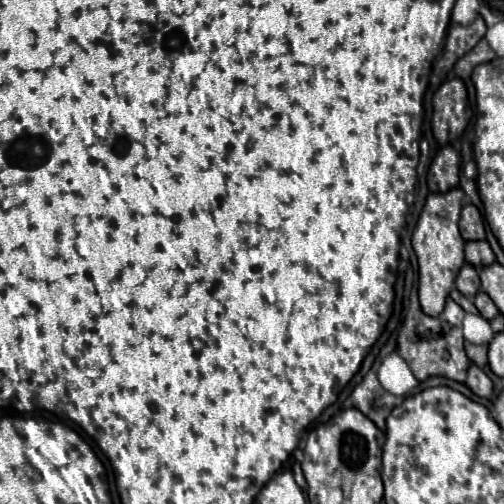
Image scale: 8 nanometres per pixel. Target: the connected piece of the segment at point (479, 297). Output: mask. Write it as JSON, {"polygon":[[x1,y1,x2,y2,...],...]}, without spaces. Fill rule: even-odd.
{"polygon":[[480,290,480,292,474,296,474,304,476,304,476,308,480,310,480,314,482,314,486,320,492,320,492,318,498,314,496,304,492,302,492,298,490,298,484,290]]}

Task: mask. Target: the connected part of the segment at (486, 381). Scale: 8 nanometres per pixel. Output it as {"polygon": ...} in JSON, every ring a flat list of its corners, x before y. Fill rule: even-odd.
{"polygon":[[470,364,470,368,468,368,466,386,482,398,490,398,490,394,492,394,492,380,476,364]]}

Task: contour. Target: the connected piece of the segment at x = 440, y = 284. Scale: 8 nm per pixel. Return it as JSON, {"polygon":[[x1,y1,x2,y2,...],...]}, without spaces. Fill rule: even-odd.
{"polygon":[[454,186,444,194,430,192,412,234,412,246,418,256,418,266,420,266,418,270,420,306,430,316,438,316,442,312,448,292,454,286,456,274,464,264,464,238,460,236,460,230,458,230,462,200,464,200,464,192,460,186]]}

